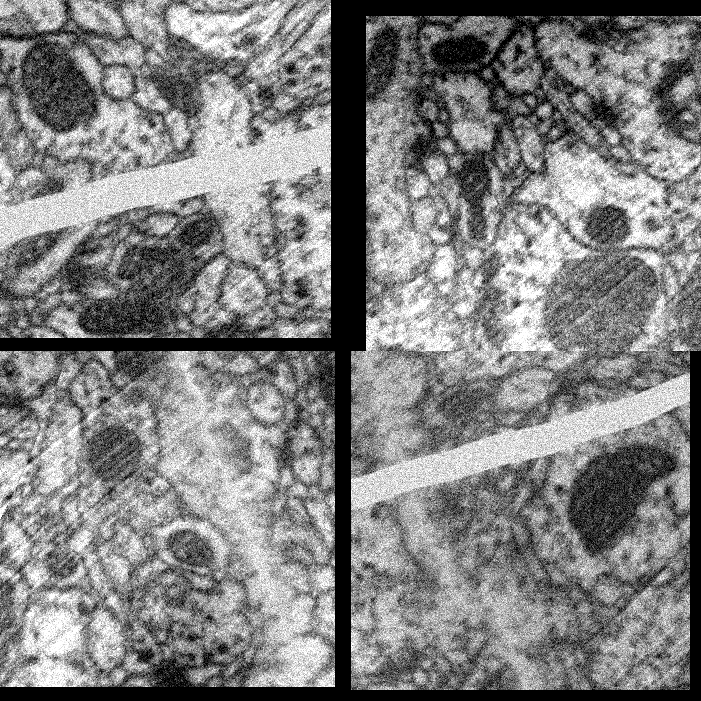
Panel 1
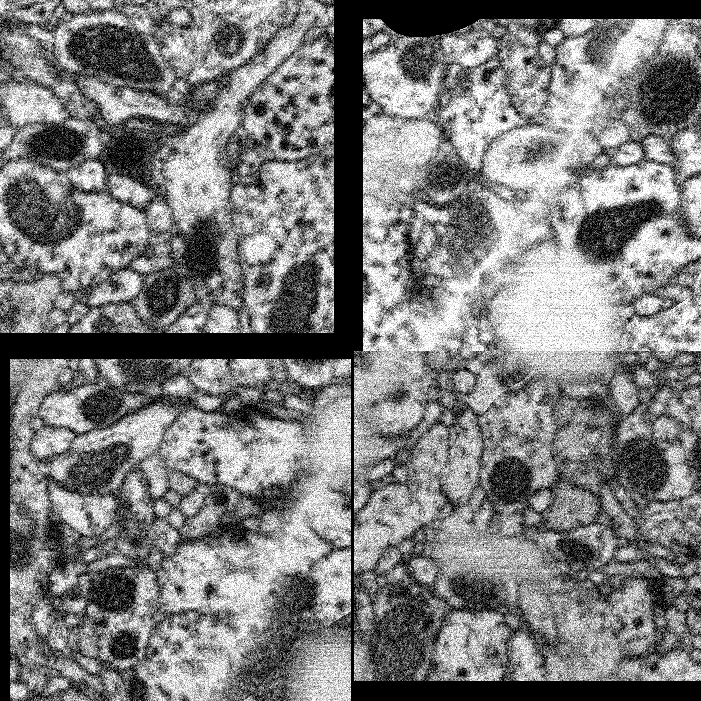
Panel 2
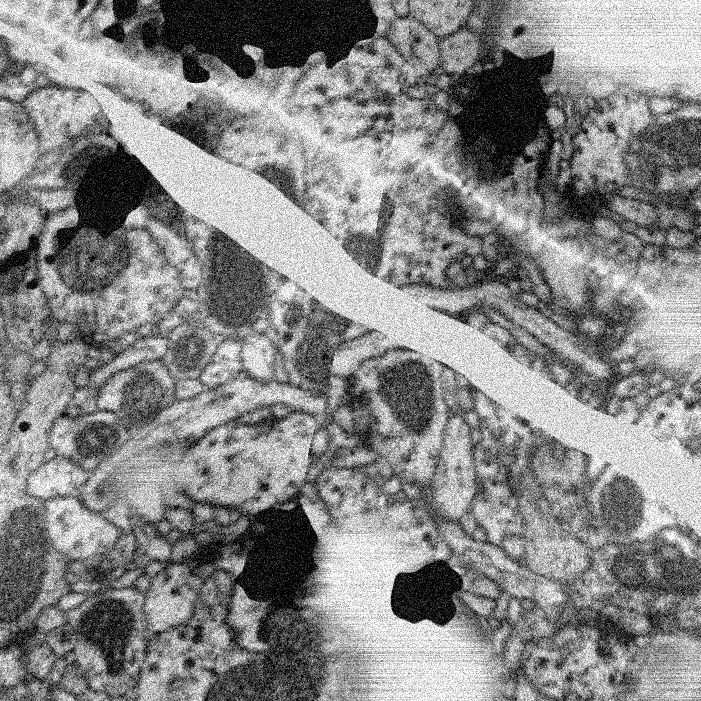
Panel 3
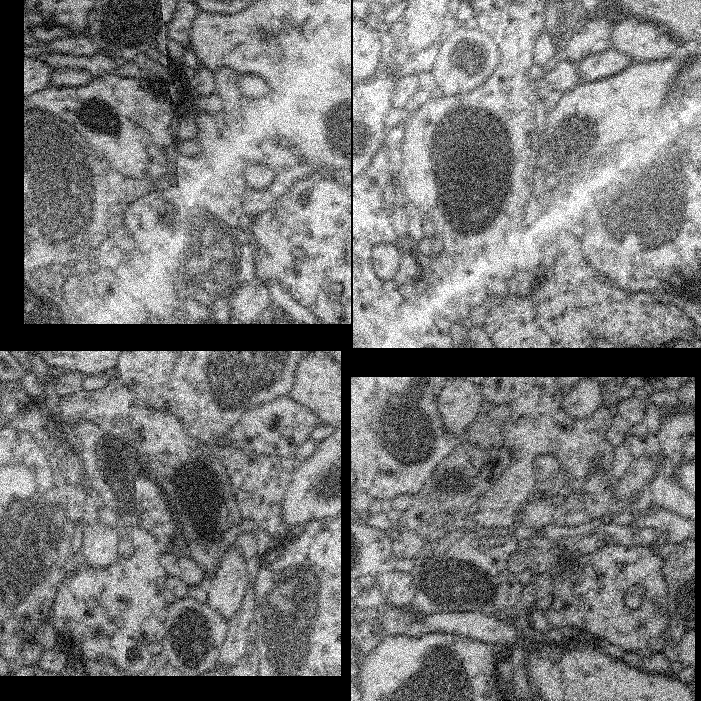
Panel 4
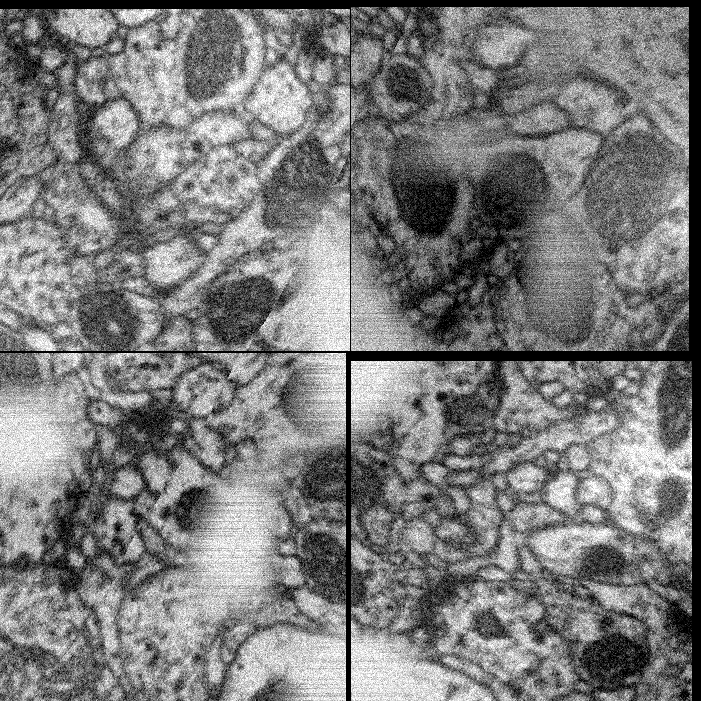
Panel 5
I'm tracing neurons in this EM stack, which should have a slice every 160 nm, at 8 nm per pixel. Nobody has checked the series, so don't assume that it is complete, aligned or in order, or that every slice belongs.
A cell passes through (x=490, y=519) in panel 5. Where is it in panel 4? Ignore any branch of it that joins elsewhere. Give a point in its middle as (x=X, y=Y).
(x=543, y=335)

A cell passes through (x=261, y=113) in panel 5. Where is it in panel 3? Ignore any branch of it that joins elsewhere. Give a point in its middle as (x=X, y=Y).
(x=442, y=2)

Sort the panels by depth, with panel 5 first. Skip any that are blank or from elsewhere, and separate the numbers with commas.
5, 4, 3, 2, 1

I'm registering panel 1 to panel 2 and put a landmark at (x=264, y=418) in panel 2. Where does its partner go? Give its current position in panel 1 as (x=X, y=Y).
(x=621, y=36)

